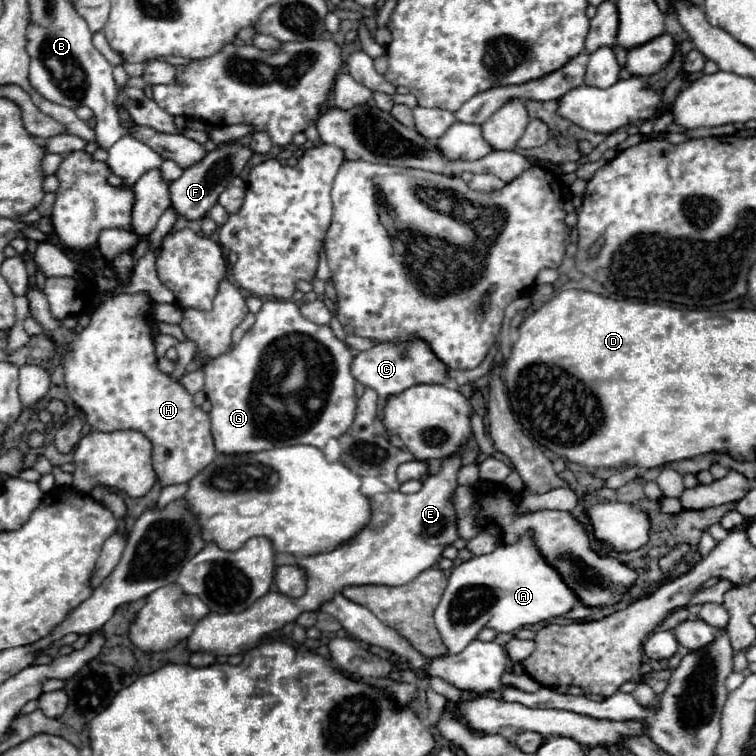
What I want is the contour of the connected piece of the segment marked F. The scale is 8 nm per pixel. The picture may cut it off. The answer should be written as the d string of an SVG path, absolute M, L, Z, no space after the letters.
M242 142L222 144L218 150L208 152L206 158L202 158L194 166L186 168L184 174L178 180L170 182L170 186L168 186L170 208L178 216L184 216L186 220L200 220L200 218L204 218L206 212L216 204L216 200L222 194L222 190L230 184L230 180L234 180L236 176L240 176L240 172L244 170L244 166L246 166L246 162L250 158L252 158L252 152Z

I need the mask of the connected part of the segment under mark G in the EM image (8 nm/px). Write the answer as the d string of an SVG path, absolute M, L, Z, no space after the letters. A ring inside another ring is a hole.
M266 300L256 314L256 322L244 334L244 338L232 346L226 354L206 362L206 386L204 392L212 400L212 436L216 442L216 452L220 454L246 454L246 452L262 452L270 450L276 444L308 444L322 448L330 438L338 438L350 428L356 412L356 394L354 386L356 380L350 374L352 364L352 350L348 344L338 340L330 326L318 326L306 320L300 314L300 306L292 300ZM288 370L304 370L308 384L300 392L300 406L302 414L294 416L288 412L286 398L282 394L282 382L288 376Z

